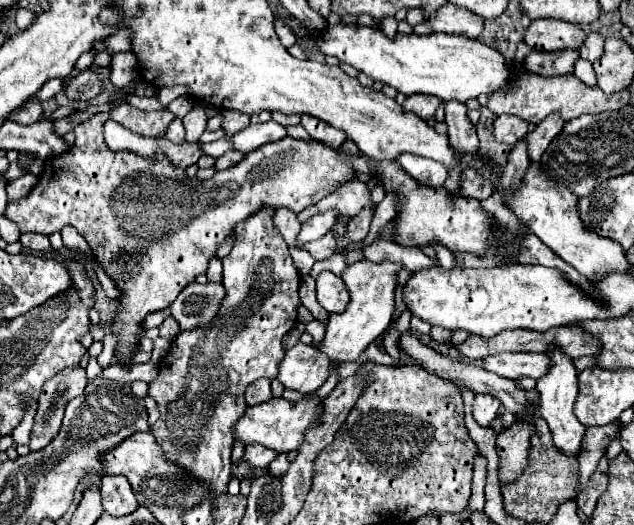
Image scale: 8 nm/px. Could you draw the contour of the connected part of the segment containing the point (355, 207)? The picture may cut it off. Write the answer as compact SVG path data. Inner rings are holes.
M349 181L349 183L341 185L337 191L333 191L331 195L323 197L321 205L307 207L301 213L297 213L297 217L299 217L301 223L305 223L315 213L327 211L327 209L337 209L339 215L355 217L367 203L369 203L369 189L367 189L367 185L361 183L361 181Z

